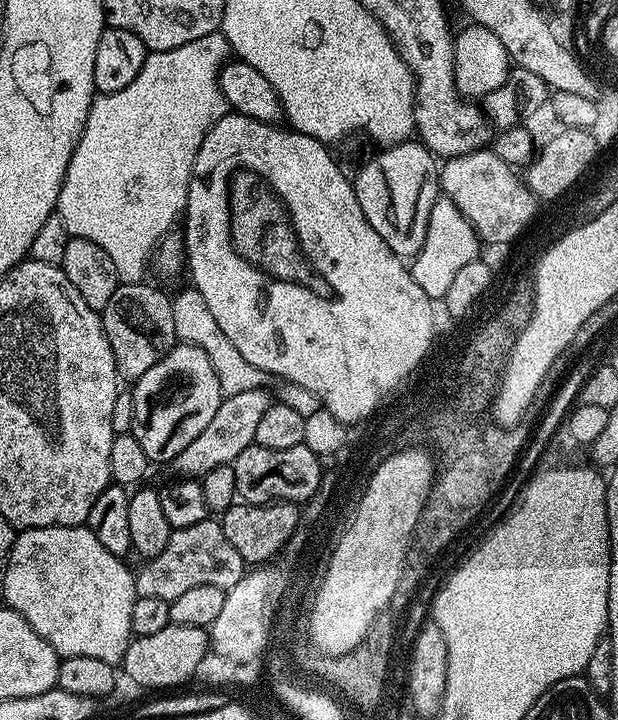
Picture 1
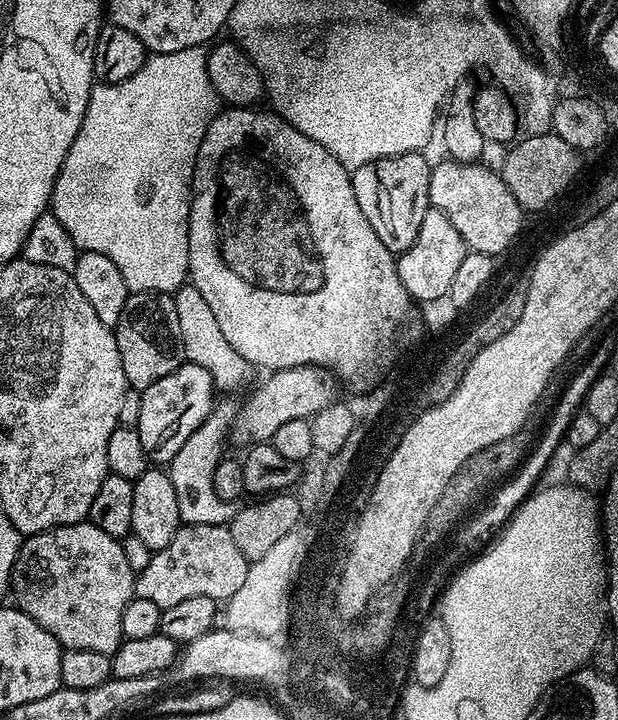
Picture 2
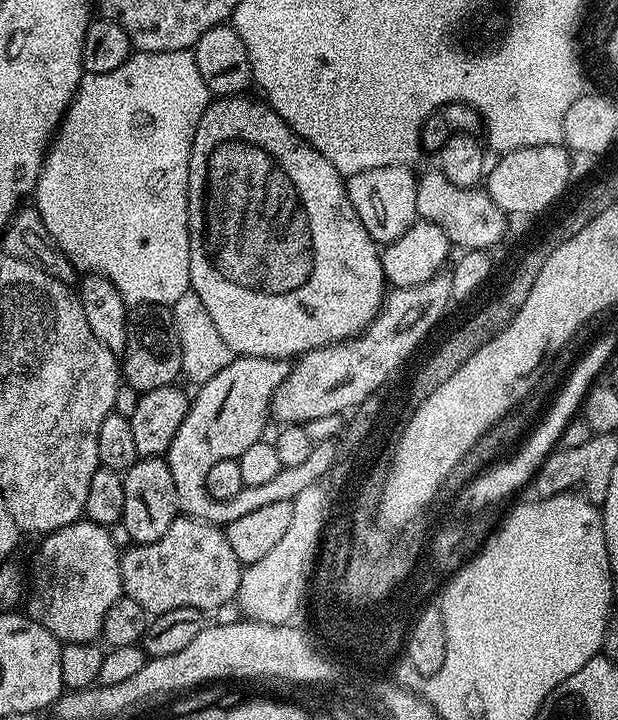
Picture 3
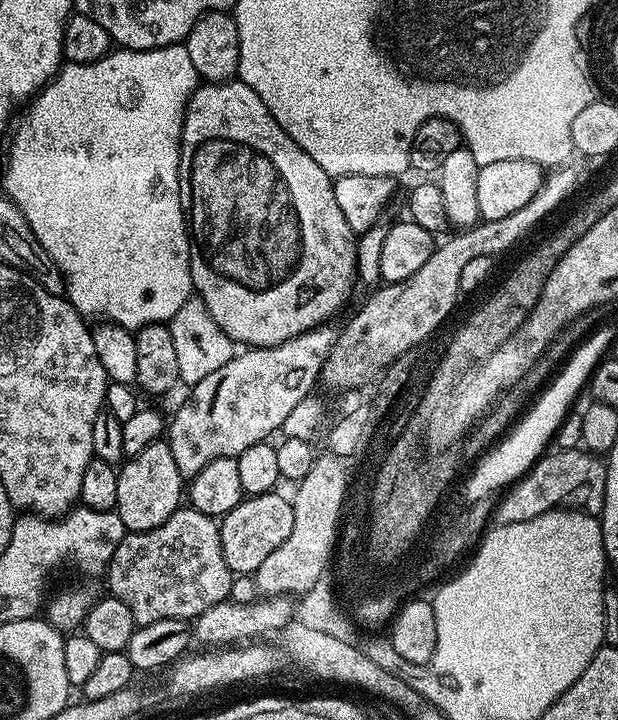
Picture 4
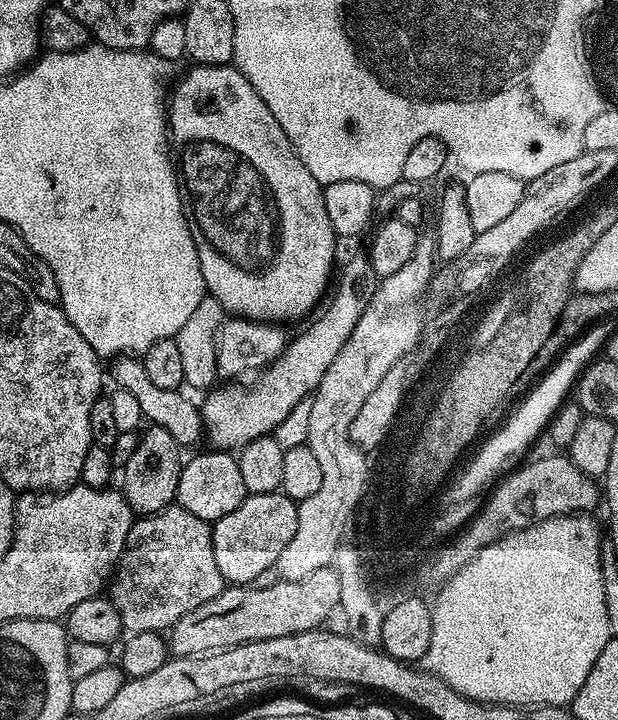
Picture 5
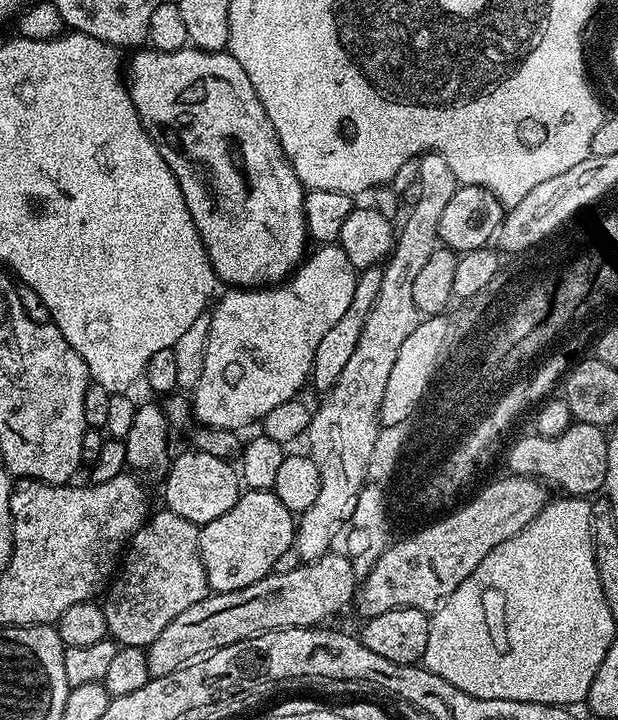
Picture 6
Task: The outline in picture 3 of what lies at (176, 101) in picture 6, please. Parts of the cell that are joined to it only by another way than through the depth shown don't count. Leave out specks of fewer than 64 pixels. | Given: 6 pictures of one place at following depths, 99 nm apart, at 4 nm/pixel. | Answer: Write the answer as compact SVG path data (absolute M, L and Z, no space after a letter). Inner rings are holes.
M241 94L213 99L208 109L202 114L201 121L198 122L197 133L194 134L193 149L190 150L190 174L188 175L190 288L191 291L198 294L198 298L202 298L202 302L206 305L206 310L210 314L210 319L214 322L214 327L218 329L218 334L222 334L226 346L230 346L230 350L236 356L257 356L258 358L270 358L271 360L288 360L289 358L299 358L312 348L321 348L327 344L336 344L340 340L350 340L353 336L359 336L368 327L369 322L380 312L380 306L383 304L386 295L386 281L384 279L384 271L382 270L382 262L380 261L381 249L378 247L376 241L370 238L366 226L362 226L362 222L358 218L358 214L348 197L348 186L345 177L321 152L313 148L304 137L298 135L273 108L268 107L263 99L257 98L257 100L251 100L250 97L251 95Z

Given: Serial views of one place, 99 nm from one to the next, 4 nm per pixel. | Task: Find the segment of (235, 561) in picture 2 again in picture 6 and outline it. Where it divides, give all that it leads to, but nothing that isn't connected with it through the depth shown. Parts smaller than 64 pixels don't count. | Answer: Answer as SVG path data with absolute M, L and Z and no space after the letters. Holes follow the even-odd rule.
M167 510L153 511L128 541L122 563L118 568L118 575L111 581L107 592L108 597L102 600L102 607L106 614L109 637L120 646L147 649L148 644L154 642L154 638L158 638L158 634L162 634L162 630L166 630L166 626L174 622L174 618L178 618L178 614L182 614L182 610L194 606L194 602L202 602L202 598L209 595L206 570L200 557L198 525Z

